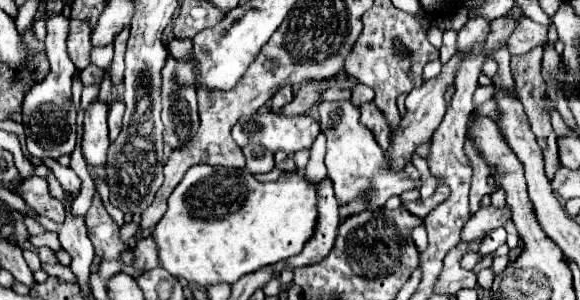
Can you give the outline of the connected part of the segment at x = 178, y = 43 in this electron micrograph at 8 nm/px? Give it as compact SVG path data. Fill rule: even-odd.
M182 38L182 40L172 40L170 42L170 54L176 58L176 60L186 60L186 62L192 62L194 56L192 56L192 40L190 38Z

